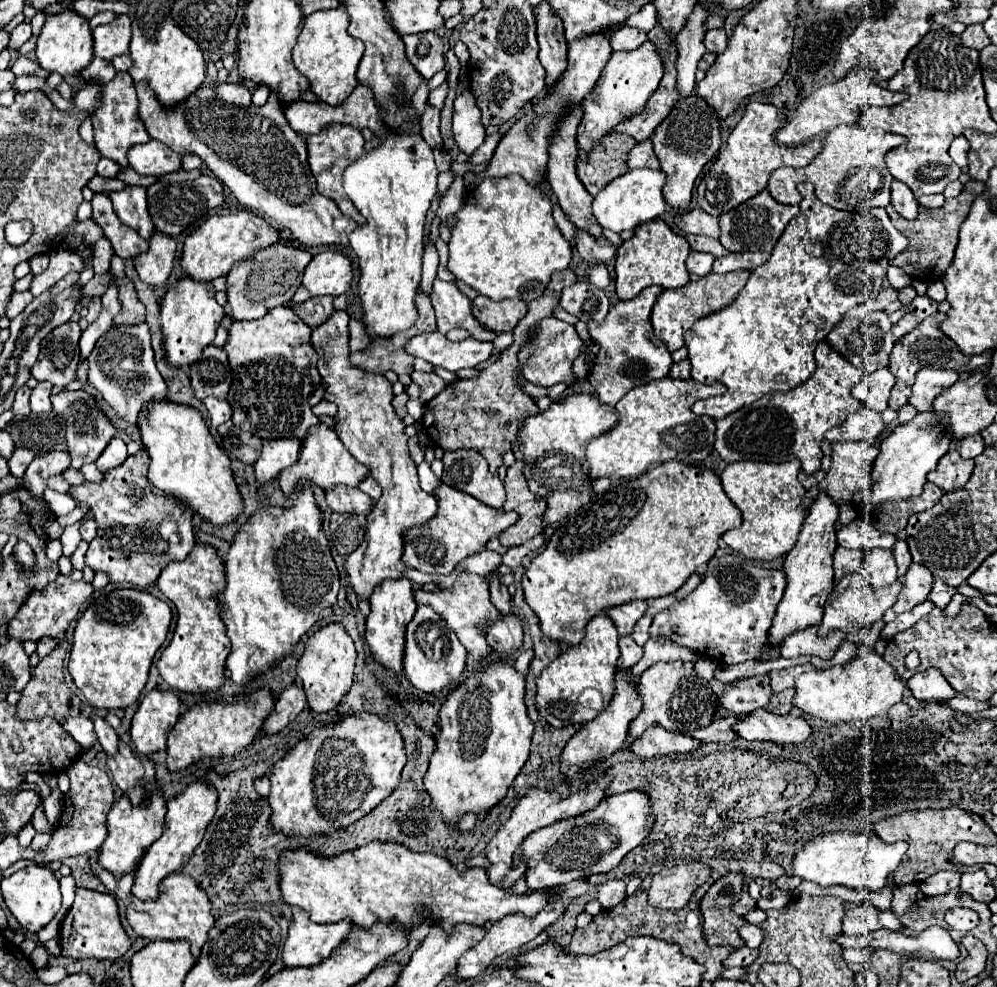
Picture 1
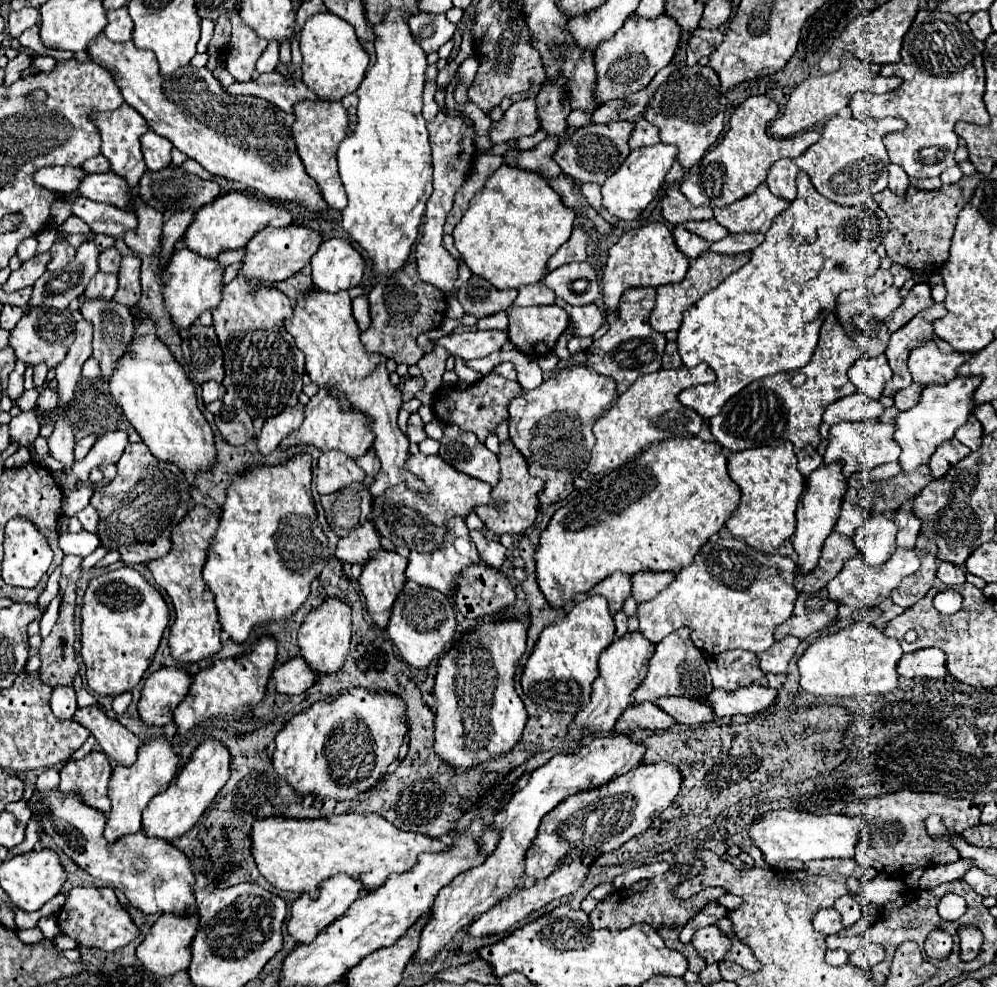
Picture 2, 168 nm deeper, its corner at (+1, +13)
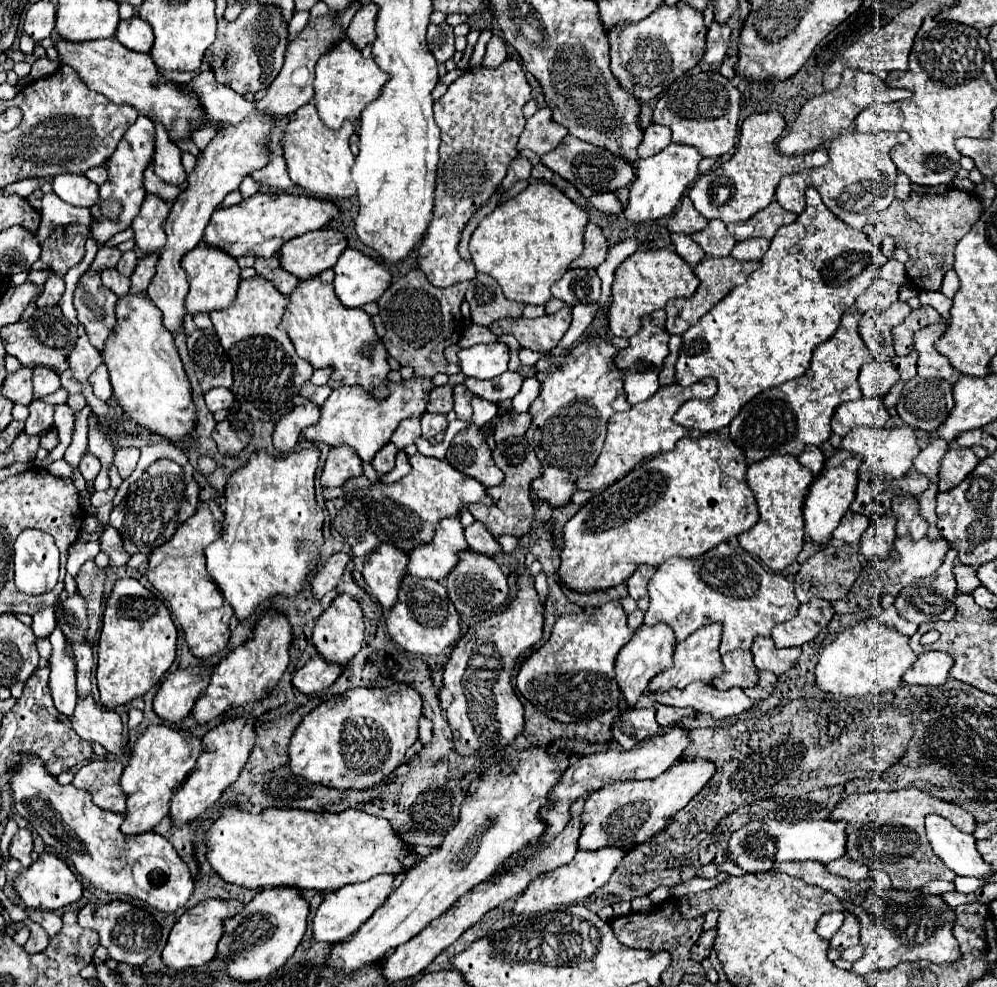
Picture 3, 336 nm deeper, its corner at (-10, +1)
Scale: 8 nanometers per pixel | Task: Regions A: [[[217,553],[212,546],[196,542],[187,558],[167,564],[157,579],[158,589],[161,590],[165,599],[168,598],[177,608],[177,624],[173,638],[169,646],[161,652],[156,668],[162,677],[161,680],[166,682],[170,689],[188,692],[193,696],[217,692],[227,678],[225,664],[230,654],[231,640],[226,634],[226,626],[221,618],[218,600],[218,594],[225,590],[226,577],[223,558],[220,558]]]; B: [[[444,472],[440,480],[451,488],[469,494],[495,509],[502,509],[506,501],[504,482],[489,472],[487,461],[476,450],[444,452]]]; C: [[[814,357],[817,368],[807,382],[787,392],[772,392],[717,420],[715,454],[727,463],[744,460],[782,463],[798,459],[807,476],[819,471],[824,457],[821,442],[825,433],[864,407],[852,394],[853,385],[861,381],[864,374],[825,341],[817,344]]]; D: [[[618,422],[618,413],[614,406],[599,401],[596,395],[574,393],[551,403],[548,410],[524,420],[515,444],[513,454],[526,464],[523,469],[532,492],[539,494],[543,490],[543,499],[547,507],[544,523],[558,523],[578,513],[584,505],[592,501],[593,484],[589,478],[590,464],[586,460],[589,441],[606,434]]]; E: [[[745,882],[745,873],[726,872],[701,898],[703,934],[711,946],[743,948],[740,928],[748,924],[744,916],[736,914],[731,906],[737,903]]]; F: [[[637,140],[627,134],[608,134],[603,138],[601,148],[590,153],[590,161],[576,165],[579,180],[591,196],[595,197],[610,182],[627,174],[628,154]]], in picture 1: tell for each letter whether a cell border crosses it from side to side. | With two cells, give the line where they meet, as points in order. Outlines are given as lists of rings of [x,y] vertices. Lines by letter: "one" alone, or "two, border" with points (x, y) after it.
A: one
B: one
C: one
D: one
E: one
F: one

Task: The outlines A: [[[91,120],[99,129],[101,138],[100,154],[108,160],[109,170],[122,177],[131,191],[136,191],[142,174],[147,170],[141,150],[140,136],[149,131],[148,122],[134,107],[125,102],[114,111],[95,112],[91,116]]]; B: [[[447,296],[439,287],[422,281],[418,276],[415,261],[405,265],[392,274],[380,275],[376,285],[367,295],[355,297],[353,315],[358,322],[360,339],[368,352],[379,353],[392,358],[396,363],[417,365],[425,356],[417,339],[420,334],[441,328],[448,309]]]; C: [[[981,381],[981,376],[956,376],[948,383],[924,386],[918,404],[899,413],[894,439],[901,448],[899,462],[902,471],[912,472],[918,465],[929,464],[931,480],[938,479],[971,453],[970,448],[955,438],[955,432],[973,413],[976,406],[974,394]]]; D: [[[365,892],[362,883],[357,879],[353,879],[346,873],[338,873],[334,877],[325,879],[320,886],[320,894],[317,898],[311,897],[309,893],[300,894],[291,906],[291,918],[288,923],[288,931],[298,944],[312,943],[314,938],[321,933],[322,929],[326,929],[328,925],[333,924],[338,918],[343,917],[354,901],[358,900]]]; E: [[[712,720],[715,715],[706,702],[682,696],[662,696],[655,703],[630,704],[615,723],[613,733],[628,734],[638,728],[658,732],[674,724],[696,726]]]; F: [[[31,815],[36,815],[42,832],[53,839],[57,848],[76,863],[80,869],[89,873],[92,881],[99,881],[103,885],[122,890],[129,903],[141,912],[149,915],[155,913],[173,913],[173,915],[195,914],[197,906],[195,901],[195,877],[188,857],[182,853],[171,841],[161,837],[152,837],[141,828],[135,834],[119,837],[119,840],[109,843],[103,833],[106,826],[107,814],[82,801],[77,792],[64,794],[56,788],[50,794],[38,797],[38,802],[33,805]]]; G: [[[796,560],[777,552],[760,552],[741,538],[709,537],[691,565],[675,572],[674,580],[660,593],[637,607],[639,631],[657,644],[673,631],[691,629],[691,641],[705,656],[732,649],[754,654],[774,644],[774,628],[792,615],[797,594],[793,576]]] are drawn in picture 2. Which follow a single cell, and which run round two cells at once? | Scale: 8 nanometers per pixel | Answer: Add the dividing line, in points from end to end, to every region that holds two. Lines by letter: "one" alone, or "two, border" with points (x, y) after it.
A: one
B: two, border (366, 295), (370, 324), (361, 332)
C: two, border (954, 438), (946, 440), (929, 457), (929, 463)
D: one
E: two, border (655, 703), (666, 712), (677, 723)
F: one
G: one

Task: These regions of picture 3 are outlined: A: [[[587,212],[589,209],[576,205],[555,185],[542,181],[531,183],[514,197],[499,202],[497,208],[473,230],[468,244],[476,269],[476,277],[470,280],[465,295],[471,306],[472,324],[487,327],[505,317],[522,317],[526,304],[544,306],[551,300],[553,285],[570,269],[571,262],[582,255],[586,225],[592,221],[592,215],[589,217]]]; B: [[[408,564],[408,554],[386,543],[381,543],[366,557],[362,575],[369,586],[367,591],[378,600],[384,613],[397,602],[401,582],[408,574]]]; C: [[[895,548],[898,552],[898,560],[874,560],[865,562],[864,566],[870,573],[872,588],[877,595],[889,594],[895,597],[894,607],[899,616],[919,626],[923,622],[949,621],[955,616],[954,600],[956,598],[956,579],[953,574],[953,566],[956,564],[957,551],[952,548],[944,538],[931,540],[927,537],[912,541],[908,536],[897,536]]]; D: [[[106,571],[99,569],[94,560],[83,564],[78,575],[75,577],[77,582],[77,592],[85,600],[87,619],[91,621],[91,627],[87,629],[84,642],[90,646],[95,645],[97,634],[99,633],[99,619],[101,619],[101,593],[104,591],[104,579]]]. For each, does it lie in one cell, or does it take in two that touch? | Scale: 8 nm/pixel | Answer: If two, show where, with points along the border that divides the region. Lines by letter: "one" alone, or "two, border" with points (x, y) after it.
A: two, border (476, 272), (491, 275), (507, 298), (525, 304)
B: one
C: two, border (949, 545), (940, 564), (929, 576), (915, 580), (894, 596)
D: one

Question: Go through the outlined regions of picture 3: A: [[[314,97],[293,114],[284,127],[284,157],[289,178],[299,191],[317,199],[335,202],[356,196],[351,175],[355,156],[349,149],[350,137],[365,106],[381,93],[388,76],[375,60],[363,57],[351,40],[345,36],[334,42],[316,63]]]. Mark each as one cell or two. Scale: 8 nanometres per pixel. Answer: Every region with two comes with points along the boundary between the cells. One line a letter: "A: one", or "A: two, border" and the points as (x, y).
A: two, border (312, 102), (318, 117), (330, 128), (338, 129), (347, 119), (352, 122)

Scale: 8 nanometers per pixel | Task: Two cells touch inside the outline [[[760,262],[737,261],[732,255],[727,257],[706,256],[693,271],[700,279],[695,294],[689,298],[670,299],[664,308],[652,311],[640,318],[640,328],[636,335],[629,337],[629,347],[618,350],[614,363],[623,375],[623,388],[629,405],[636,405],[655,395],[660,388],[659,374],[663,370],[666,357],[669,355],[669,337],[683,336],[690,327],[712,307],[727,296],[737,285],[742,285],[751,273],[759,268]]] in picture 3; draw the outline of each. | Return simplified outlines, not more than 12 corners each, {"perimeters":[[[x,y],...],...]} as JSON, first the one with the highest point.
{"perimeters":[[[706,256],[689,298],[665,304],[667,333],[690,327],[742,285],[760,262]],[[664,308],[640,318],[618,350],[629,405],[659,390],[669,355]]]}

